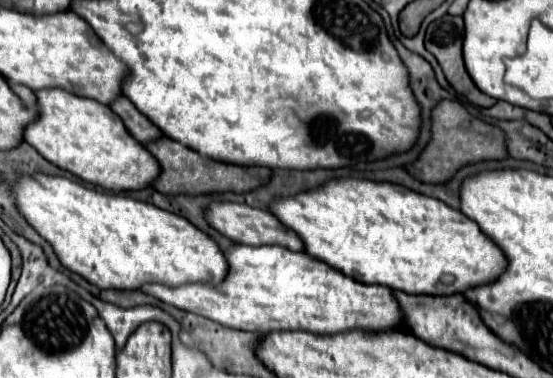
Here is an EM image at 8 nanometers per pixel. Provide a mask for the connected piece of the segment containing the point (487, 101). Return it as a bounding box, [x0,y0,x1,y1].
[426,17,496,107]

